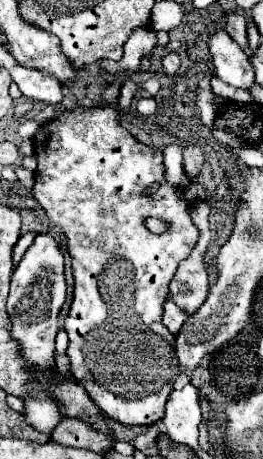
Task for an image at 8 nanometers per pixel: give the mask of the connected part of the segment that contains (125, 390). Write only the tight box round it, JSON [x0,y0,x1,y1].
[33,108,199,426]

